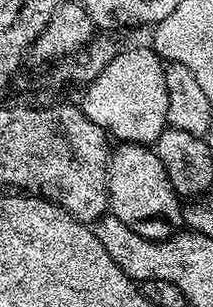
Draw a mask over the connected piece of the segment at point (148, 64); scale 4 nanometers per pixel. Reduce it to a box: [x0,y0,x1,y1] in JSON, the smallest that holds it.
[79,47,168,145]

